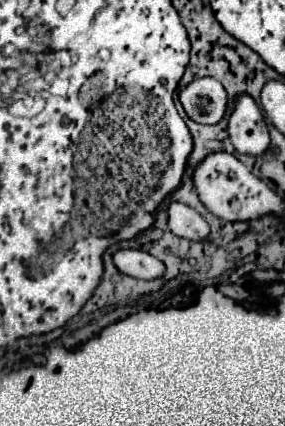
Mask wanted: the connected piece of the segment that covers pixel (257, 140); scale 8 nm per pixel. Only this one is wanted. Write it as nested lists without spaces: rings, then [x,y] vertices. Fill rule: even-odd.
[[[239,94],[229,116],[229,138],[237,152],[259,156],[269,146],[269,130],[261,108],[249,94]]]

